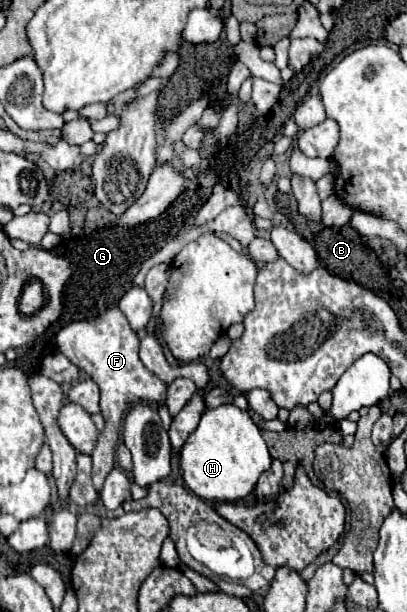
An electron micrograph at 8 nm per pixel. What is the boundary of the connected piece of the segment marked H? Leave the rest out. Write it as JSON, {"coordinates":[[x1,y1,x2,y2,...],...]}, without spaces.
{"coordinates":[[232,404,206,410,180,454,180,470,188,488,196,496,212,502,238,502,248,498,256,488,260,474,270,470,270,466,272,456,260,434,260,428,244,410]]}

